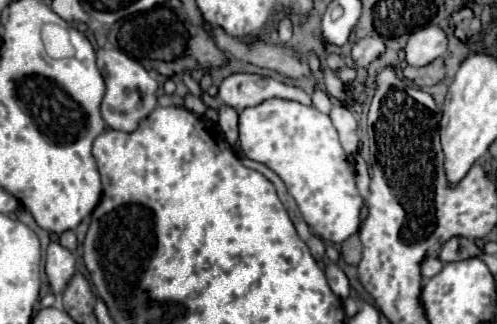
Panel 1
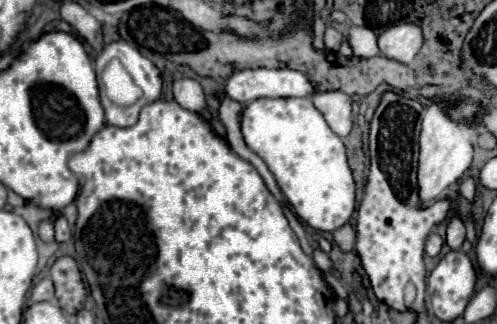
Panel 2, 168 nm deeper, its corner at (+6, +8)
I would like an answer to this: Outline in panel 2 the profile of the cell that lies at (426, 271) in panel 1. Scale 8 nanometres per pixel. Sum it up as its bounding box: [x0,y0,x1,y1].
[426,232,444,256]

